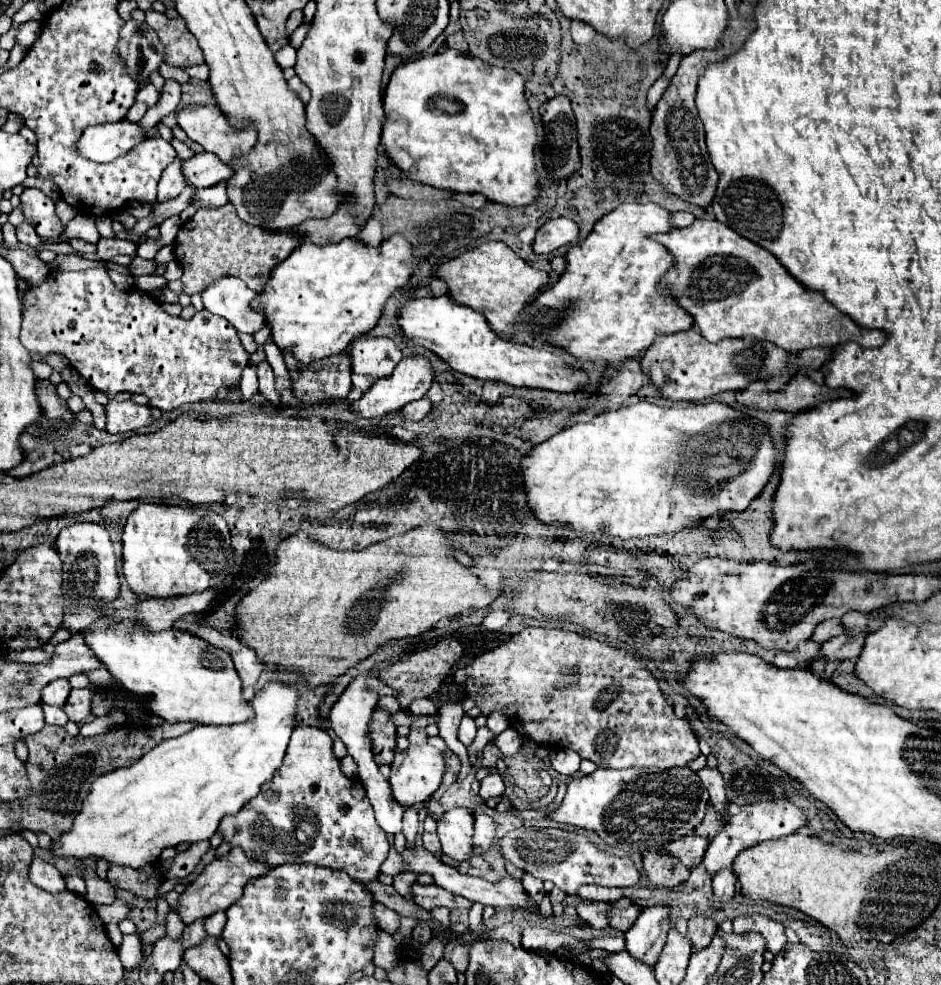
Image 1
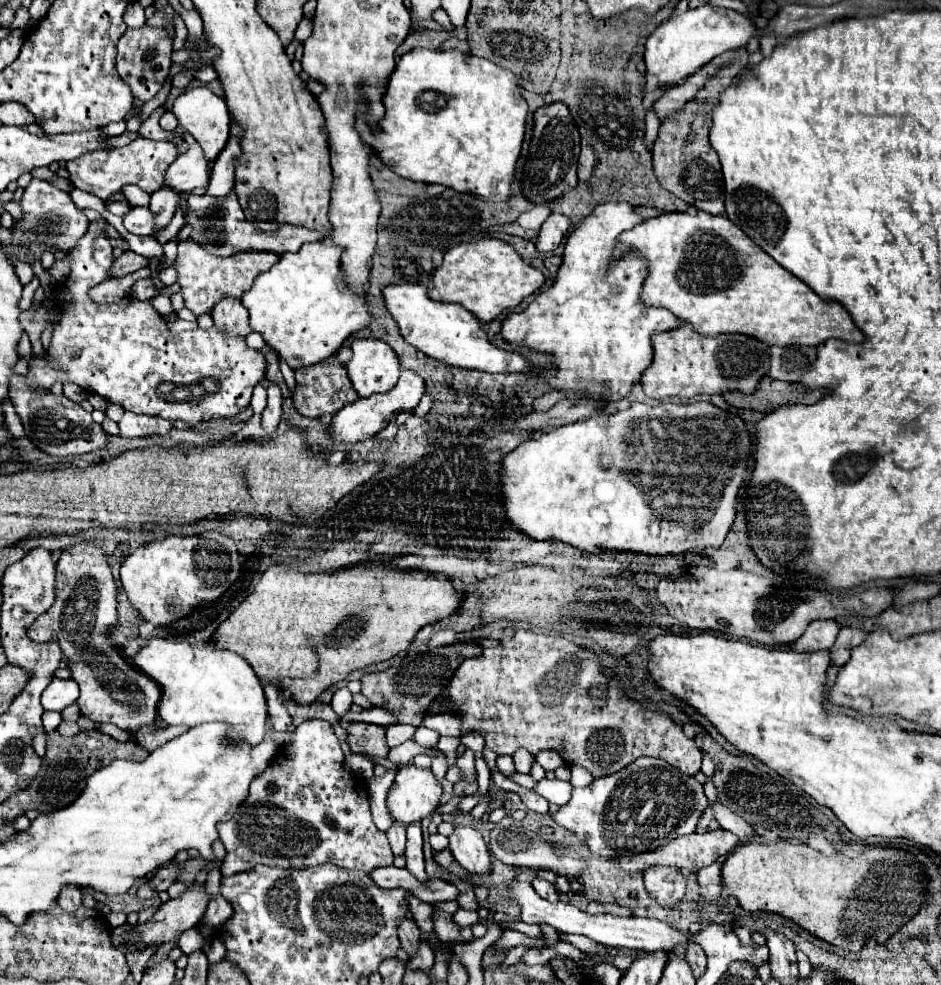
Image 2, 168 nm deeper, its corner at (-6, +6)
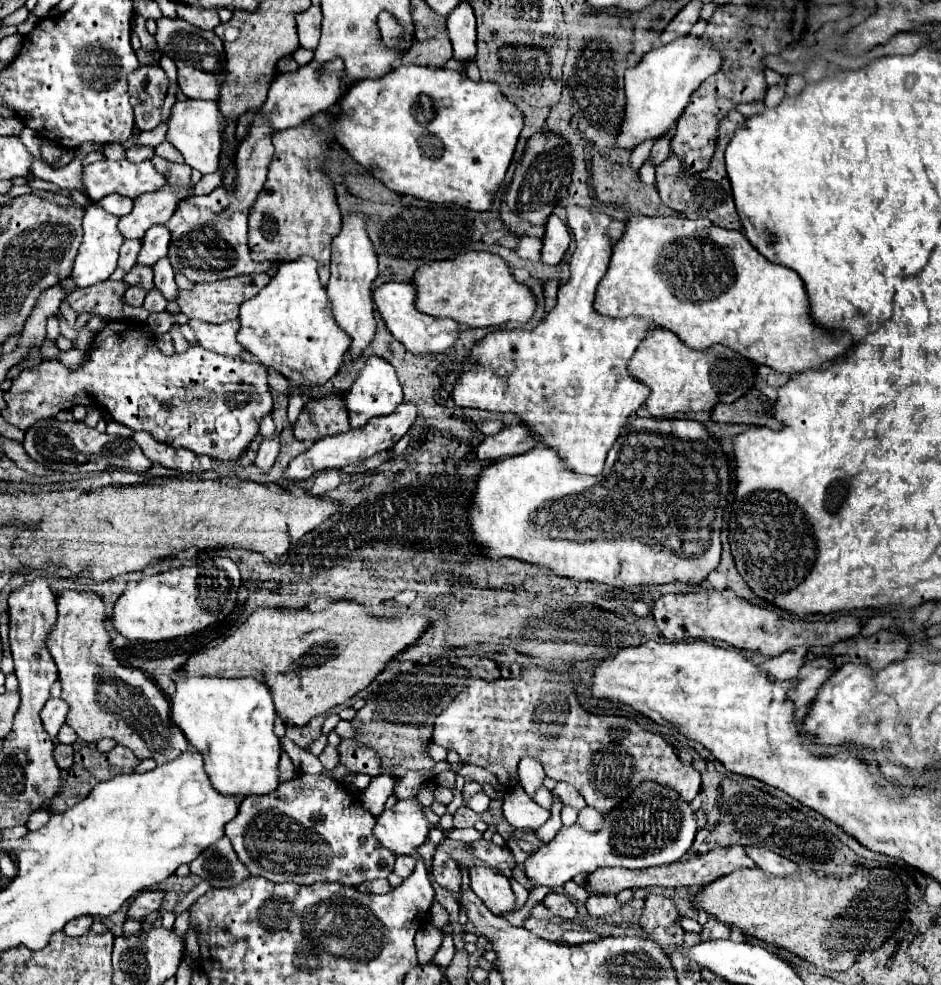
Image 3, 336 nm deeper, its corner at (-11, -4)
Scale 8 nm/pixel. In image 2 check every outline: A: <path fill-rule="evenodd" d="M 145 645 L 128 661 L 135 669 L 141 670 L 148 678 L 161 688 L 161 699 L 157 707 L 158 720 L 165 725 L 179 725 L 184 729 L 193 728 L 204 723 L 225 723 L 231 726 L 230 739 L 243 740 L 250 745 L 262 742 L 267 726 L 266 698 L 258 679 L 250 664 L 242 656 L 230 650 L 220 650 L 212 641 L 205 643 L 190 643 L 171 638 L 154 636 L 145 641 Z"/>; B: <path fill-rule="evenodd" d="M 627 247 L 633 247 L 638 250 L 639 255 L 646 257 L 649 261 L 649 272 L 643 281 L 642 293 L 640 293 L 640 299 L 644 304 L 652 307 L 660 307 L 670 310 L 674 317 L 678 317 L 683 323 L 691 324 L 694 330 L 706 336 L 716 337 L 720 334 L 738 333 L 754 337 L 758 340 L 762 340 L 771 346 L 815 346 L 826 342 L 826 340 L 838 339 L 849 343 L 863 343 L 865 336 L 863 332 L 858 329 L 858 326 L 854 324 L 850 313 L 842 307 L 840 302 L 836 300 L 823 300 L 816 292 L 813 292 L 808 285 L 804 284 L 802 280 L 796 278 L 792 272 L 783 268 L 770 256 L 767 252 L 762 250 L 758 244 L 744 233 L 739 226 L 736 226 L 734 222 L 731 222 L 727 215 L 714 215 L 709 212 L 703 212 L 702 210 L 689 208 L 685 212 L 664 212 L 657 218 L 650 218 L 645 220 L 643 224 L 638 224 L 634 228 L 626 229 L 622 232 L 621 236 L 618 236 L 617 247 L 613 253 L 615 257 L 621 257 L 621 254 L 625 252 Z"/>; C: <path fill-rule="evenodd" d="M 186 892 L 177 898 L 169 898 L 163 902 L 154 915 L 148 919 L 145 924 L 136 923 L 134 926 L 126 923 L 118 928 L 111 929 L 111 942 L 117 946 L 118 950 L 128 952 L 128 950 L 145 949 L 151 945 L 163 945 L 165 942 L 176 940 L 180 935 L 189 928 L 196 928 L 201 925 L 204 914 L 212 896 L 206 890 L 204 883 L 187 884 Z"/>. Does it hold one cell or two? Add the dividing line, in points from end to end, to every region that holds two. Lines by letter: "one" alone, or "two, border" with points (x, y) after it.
A: one
B: one
C: one

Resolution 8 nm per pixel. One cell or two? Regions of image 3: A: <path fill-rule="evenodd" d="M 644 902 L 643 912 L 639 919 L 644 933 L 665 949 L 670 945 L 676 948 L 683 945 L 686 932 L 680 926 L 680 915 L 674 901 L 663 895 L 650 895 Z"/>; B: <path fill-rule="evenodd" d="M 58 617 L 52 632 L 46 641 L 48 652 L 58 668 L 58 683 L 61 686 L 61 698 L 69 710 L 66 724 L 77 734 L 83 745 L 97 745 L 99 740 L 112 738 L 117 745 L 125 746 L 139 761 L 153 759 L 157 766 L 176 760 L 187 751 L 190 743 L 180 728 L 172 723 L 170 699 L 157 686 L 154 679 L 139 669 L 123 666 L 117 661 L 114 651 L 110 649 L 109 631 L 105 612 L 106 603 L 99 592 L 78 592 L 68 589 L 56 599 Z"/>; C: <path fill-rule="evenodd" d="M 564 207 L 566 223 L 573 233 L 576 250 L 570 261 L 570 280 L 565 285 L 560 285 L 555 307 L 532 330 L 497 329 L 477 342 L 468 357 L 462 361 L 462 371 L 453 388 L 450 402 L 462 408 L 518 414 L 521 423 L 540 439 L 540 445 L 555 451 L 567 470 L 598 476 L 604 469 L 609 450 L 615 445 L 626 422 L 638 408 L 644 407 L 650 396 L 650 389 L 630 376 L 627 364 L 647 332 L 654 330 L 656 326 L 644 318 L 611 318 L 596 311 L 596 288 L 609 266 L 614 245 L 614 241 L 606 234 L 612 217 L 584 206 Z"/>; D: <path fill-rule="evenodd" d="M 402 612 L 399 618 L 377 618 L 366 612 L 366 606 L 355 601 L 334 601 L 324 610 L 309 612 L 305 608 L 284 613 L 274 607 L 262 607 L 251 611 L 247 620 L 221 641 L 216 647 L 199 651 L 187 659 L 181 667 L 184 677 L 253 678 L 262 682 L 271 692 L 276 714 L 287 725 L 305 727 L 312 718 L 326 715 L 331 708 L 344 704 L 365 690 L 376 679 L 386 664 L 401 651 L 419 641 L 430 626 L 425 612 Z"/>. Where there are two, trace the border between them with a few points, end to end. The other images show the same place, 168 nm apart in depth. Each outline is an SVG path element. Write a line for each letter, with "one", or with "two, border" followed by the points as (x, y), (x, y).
A: one
B: one
C: one
D: one

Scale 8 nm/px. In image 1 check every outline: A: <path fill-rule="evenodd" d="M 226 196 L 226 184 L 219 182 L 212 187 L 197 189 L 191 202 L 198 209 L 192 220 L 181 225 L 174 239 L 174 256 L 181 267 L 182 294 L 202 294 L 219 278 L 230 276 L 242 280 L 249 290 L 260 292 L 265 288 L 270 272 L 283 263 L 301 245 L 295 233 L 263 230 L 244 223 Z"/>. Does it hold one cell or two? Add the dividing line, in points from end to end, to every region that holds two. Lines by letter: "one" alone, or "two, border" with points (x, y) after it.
A: two, border (228, 203), (217, 207), (199, 208)

